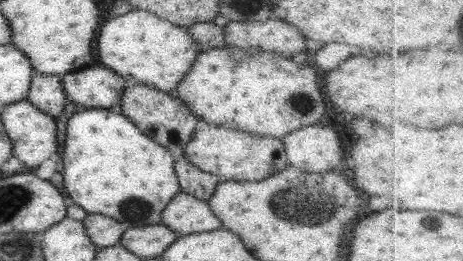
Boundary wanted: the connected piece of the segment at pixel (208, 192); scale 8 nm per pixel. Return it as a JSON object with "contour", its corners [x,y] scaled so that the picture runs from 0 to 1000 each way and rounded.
{"contour":[[[400,594],[380,605],[376,640],[391,736],[413,743],[413,751],[438,770],[449,770],[464,739],[469,705],[482,697],[482,682],[464,667],[449,667],[413,628]]]}

